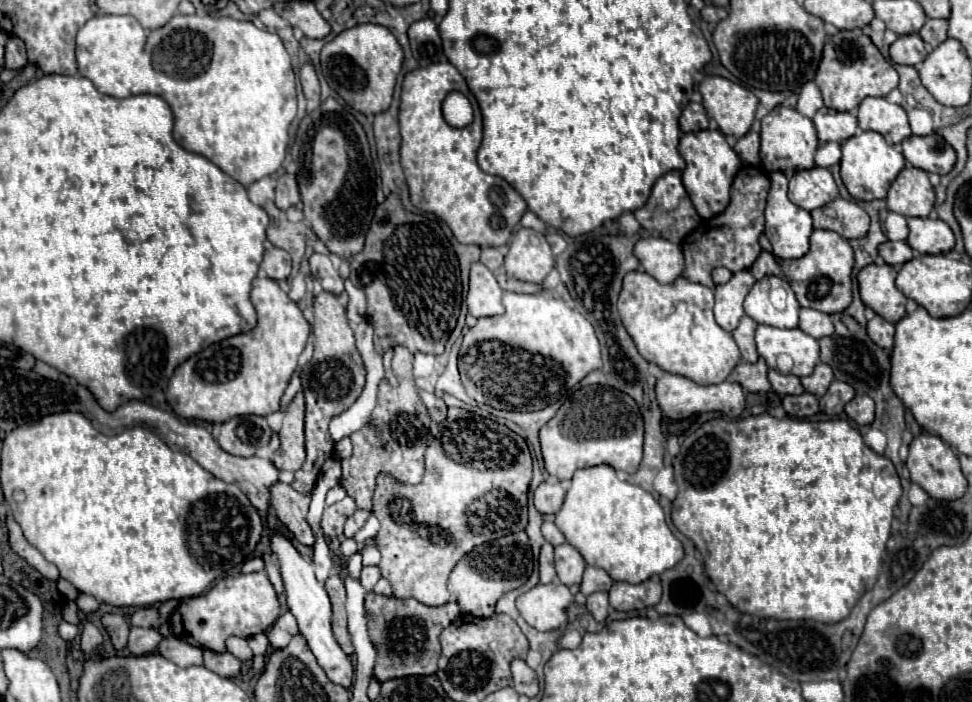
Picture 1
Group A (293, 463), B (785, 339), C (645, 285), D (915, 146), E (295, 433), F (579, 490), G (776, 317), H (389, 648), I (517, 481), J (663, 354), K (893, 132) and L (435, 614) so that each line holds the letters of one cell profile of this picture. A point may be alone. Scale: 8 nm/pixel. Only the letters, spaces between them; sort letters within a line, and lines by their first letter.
A E
B
C J
D
F
G
H L
I
K

